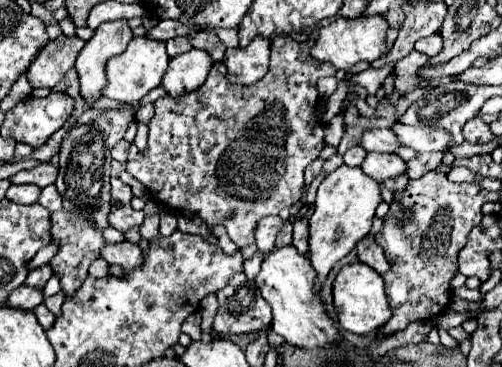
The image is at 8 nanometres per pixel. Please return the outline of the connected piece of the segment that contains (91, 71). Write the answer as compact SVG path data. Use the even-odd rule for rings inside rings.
M113 20L103 22L93 32L93 38L85 44L85 48L79 52L75 68L81 82L81 96L93 104L101 96L101 88L105 86L105 64L109 58L121 54L129 40L133 38L129 22Z

